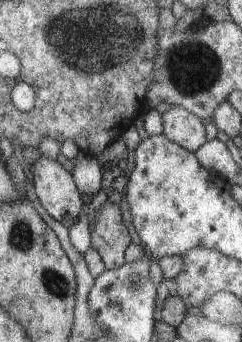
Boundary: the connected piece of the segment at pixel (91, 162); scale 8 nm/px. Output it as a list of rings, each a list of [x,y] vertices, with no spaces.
[[[78,151],[72,158],[73,167],[70,171],[74,184],[80,194],[94,196],[100,190],[100,165],[94,160],[94,155],[87,154],[84,151]]]

